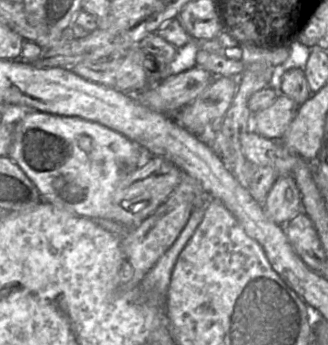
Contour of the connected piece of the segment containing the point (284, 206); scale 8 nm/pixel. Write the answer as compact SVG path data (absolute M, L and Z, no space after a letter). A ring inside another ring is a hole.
M292 175L279 176L268 192L262 207L267 216L283 224L302 211L302 197Z

